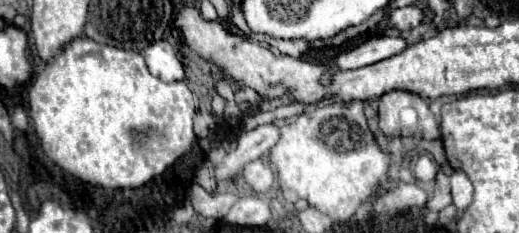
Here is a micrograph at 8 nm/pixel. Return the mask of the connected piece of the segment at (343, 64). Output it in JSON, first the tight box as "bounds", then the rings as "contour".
{"bounds":[320,38,406,86],"contour":[[[370,38],[364,44],[360,44],[358,48],[340,54],[336,60],[330,62],[330,70],[322,74],[320,84],[328,86],[328,82],[332,82],[334,76],[334,68],[338,70],[352,70],[352,68],[364,68],[370,64],[376,64],[384,58],[396,56],[406,48],[406,42],[402,38]]]}

